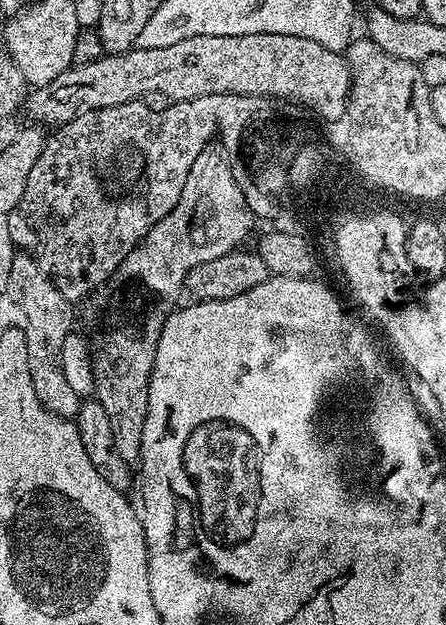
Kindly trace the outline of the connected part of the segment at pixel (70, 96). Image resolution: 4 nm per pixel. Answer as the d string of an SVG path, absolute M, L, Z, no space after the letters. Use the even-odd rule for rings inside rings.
M267 32L236 34L234 37L192 37L159 49L142 49L135 46L129 52L104 54L96 62L74 64L68 70L64 70L64 74L52 78L52 82L35 87L27 95L24 112L34 119L31 121L35 125L61 126L72 122L72 118L76 118L81 112L141 100L142 96L150 91L166 94L173 102L200 98L232 87L235 91L290 93L301 100L310 101L317 109L326 113L326 116L335 118L342 109L342 97L346 91L346 71L349 69L343 53L328 50L328 46L312 42L312 38L296 38L292 34Z

